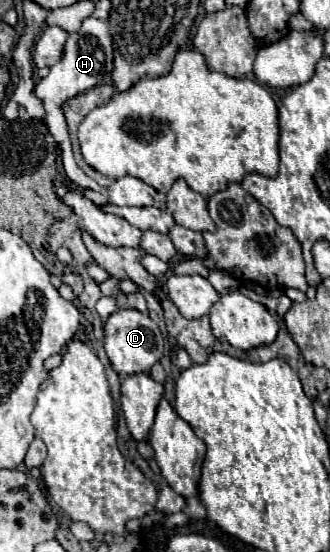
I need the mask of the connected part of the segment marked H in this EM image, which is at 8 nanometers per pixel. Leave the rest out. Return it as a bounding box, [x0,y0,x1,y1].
[35,17,113,191]

